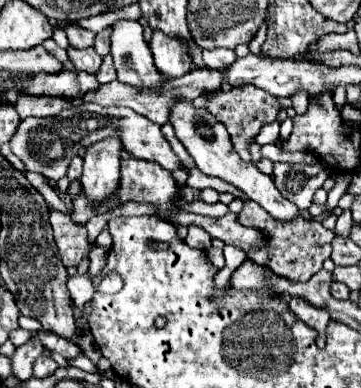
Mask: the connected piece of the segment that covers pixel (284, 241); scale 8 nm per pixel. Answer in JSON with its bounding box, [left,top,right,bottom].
[238,200,336,282]

